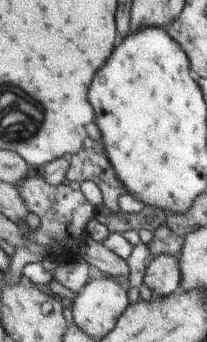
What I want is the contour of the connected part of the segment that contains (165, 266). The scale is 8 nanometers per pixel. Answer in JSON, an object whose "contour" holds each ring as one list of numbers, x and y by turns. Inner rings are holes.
{"contour":[[167,253,153,257,144,279,153,297,167,297,182,289,183,274,179,258]]}

